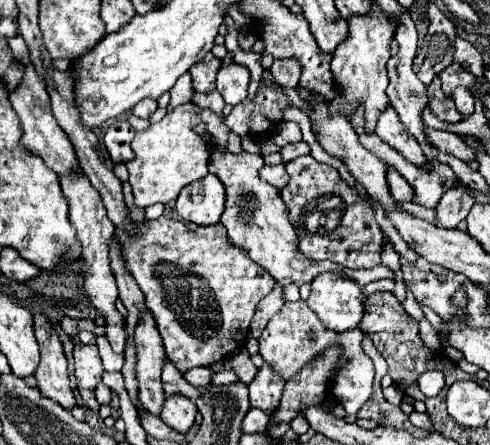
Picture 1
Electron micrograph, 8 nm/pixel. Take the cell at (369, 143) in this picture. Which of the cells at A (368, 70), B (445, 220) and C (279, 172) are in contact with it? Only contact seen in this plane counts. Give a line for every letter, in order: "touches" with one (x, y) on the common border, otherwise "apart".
A: touches (363, 120)
B: touches (441, 196)
C: apart

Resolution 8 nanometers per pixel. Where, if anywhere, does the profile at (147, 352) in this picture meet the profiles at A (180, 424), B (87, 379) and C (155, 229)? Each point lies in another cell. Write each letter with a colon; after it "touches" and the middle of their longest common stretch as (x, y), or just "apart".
A: touches (162, 406)
B: apart
C: touches (160, 334)

